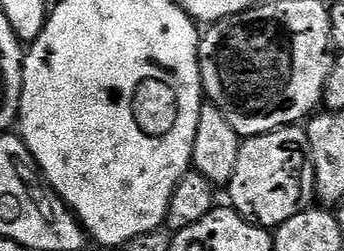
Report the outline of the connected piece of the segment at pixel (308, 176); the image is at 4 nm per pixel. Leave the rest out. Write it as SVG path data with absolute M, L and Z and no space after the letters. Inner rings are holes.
M290 126L242 139L235 174L231 174L227 191L228 203L245 220L266 230L275 230L287 222L287 218L295 218L295 214L310 207L316 190L309 133L304 127Z

